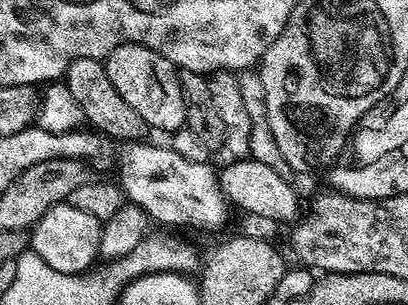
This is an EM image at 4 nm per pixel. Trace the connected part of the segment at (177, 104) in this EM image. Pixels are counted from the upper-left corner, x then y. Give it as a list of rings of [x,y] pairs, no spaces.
[[[118,45],[105,59],[109,83],[117,89],[117,95],[145,119],[152,129],[164,129],[167,135],[184,128],[187,120],[185,101],[179,87],[179,75],[175,66],[157,51],[144,45]]]

